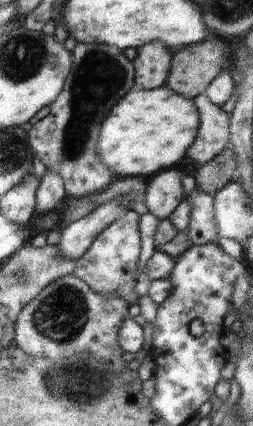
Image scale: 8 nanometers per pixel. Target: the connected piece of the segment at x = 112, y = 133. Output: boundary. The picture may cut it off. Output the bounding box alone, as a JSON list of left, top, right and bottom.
[96,86,200,180]

